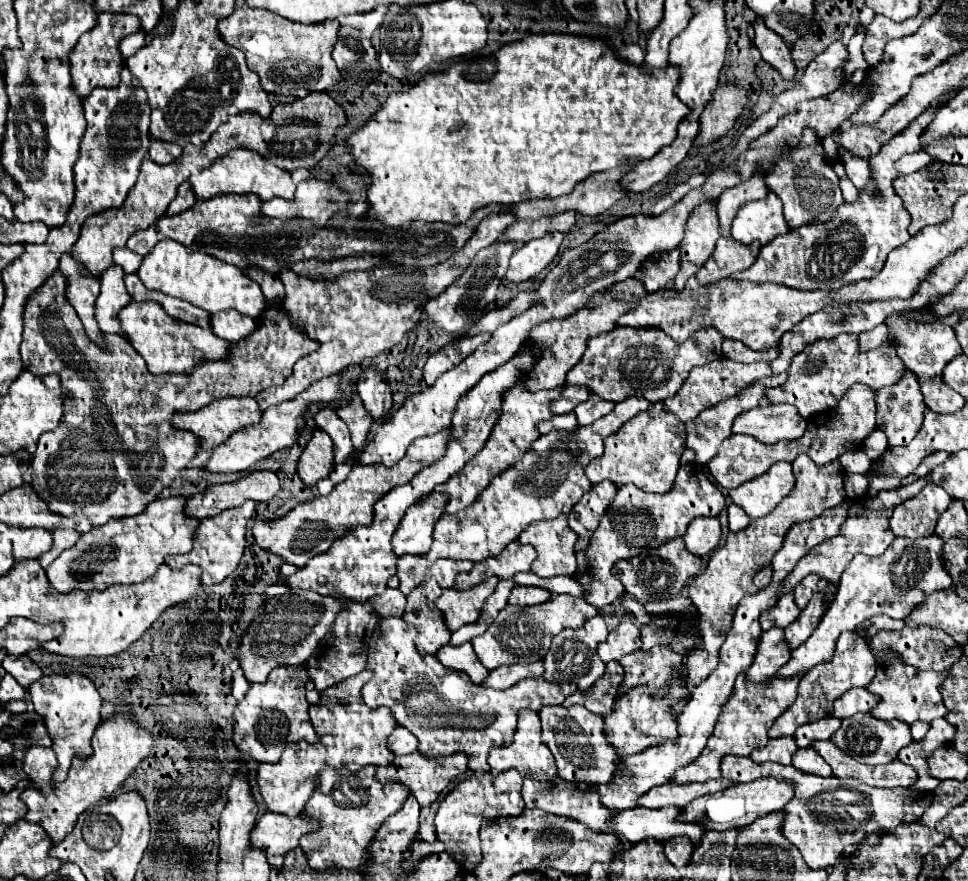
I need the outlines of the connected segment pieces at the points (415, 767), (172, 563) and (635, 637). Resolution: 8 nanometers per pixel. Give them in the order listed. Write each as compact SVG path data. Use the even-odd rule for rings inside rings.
M411 753L391 759L391 765L387 767L379 767L375 777L379 777L379 781L399 781L403 787L409 789L409 793L419 801L421 807L429 807L439 797L439 793L465 771L467 771L467 757L463 753L455 753L451 757L437 757L437 759L427 759L421 757L419 753Z
M245 501L245 505L241 507L233 507L233 509L227 509L215 517L209 517L209 519L201 519L197 529L195 529L195 543L193 543L193 549L187 553L187 555L171 555L167 557L167 565L171 569L179 569L183 565L197 565L201 567L201 583L203 585L215 585L215 583L221 583L227 575L231 575L241 557L243 557L243 551L245 551L245 527L247 527L247 521L251 519L255 511L255 503L253 501Z
M621 621L603 641L597 649L597 655L601 657L603 663L609 661L619 661L623 655L633 653L641 649L641 637L639 637L639 627L631 621Z

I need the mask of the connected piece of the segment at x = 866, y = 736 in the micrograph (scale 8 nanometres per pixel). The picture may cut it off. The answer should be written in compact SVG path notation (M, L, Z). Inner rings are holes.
M857 713L841 721L841 727L831 737L831 741L837 747L841 747L847 755L855 757L859 763L881 765L881 763L891 763L897 757L899 749L907 747L913 741L913 737L911 737L909 725L905 725L903 721L879 721L869 713Z

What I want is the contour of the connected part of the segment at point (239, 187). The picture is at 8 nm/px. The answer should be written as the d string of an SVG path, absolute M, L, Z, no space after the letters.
M231 149L225 157L219 157L213 165L209 165L207 169L203 169L199 175L189 177L193 191L199 199L211 199L215 195L223 195L223 193L235 193L235 195L257 195L261 201L273 199L273 197L281 197L281 199L291 199L295 193L295 183L291 179L291 173L285 169L279 169L275 165L271 165L271 161L263 159L259 153L251 151L251 149Z

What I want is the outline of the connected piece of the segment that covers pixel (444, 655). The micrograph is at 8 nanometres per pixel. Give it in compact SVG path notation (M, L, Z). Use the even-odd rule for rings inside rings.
M447 643L443 649L439 649L439 653L435 653L435 657L443 661L443 665L447 667L467 673L475 685L483 683L483 679L489 675L489 671L483 669L483 665L479 665L471 643L459 645L459 647L453 647Z

